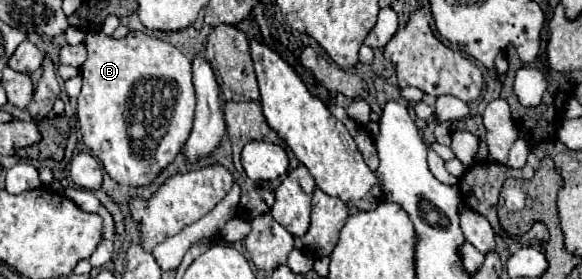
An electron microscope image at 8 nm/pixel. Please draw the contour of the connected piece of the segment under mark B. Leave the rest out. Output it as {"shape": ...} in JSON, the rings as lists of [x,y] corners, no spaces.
{"shape":[[[137,30],[121,40],[109,38],[103,32],[89,32],[85,48],[89,56],[81,66],[83,90],[77,98],[77,122],[83,142],[91,154],[103,162],[105,172],[115,182],[131,188],[145,188],[175,160],[191,134],[195,112],[191,60],[175,46]]]}

